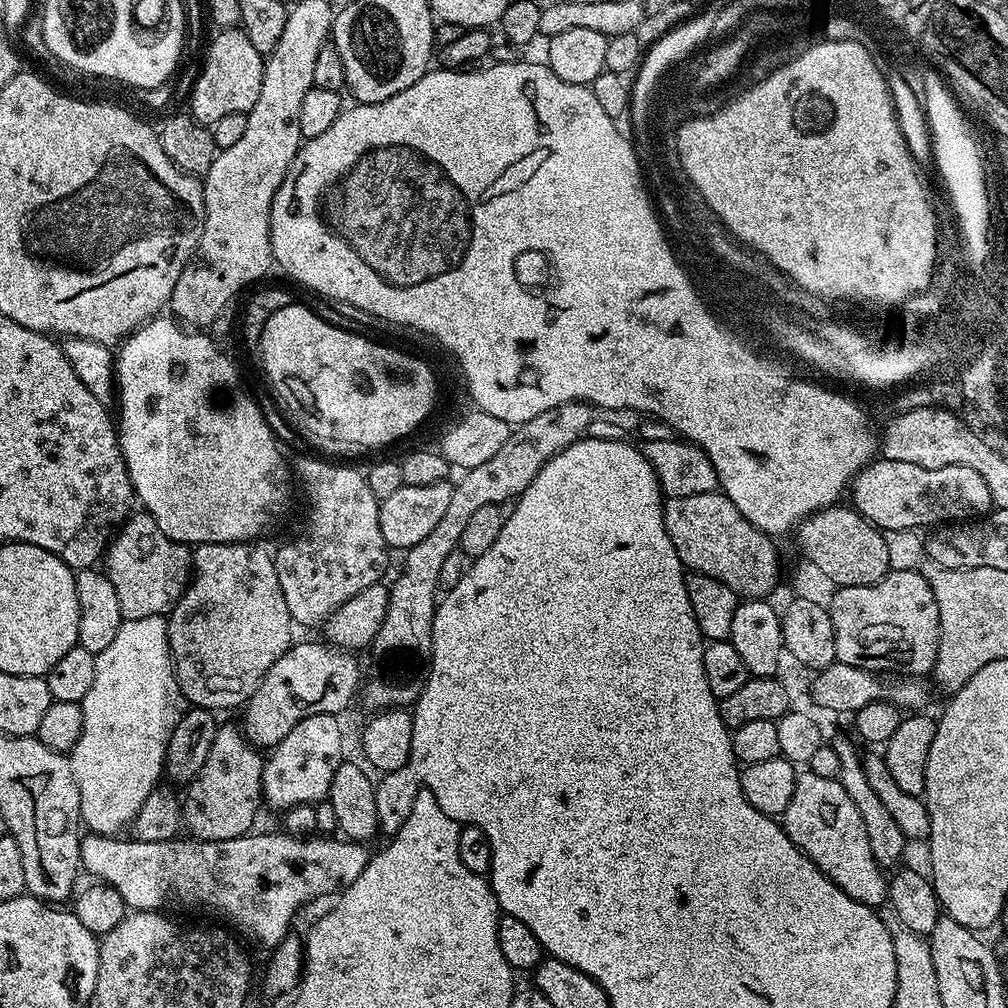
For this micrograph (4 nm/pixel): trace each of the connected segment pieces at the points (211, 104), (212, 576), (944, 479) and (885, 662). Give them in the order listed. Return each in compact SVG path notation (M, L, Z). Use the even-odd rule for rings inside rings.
M235 26L216 33L190 93L190 115L205 126L216 124L218 118L226 118L226 114L251 112L264 81L265 57L254 48L246 32Z
M195 545L190 583L167 617L172 669L189 705L239 709L248 703L266 670L294 643L294 621L278 586L276 561L271 551L258 545Z
M877 458L867 464L852 481L850 496L851 492L851 507L884 532L920 530L923 529L923 524L941 526L947 525L949 522L974 521L988 515L994 508L990 486L986 486L986 478L982 478L982 474L978 474L978 470L970 470L970 466L958 466L957 464L927 468L926 466L914 466L914 462Z
M897 568L895 570L889 571L887 576L883 576L881 580L878 582L874 582L873 584L867 584L866 586L850 586L849 588L840 586L835 589L836 593L832 596L832 604L829 603L827 605L827 610L829 616L832 617L832 625L834 626L834 642L836 643L836 659L839 663L849 664L850 666L858 666L859 668L864 668L867 672L874 672L877 674L885 674L884 672L896 672L892 674L899 674L904 678L924 678L931 673L932 669L936 667L936 655L938 654L938 646L940 645L940 615L938 614L938 602L934 598L934 590L930 586L930 582L924 575L920 572L917 572L911 568Z

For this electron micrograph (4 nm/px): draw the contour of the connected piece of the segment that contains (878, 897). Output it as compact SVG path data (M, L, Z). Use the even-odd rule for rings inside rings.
M807 770L801 771L796 777L794 798L790 798L790 806L786 806L782 823L784 833L788 835L790 842L794 842L794 846L803 850L815 862L818 870L822 870L842 891L850 894L850 898L873 906L880 906L880 903L883 905L887 901L888 880L870 850L870 838L866 838L862 814L858 814L858 806L850 802L850 794L846 794L839 779L831 780Z

